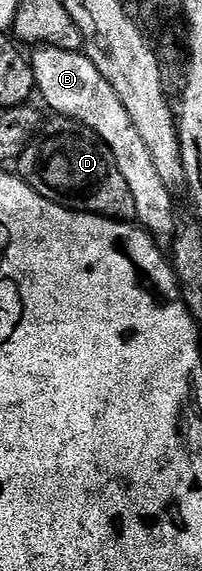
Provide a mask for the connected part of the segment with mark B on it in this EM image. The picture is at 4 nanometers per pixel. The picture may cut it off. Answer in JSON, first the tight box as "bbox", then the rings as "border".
{"bbox":[30,46,179,241],"border":[[[42,46],[30,56],[30,67],[36,81],[36,92],[43,97],[54,114],[62,118],[73,119],[87,125],[100,137],[112,156],[115,157],[119,173],[127,181],[127,189],[131,189],[131,197],[135,197],[135,219],[154,239],[158,241],[172,240],[179,226],[179,219],[173,212],[173,195],[170,188],[163,185],[163,180],[156,172],[155,163],[143,137],[136,132],[127,109],[111,88],[107,79],[92,65],[84,52],[71,51]]]}

